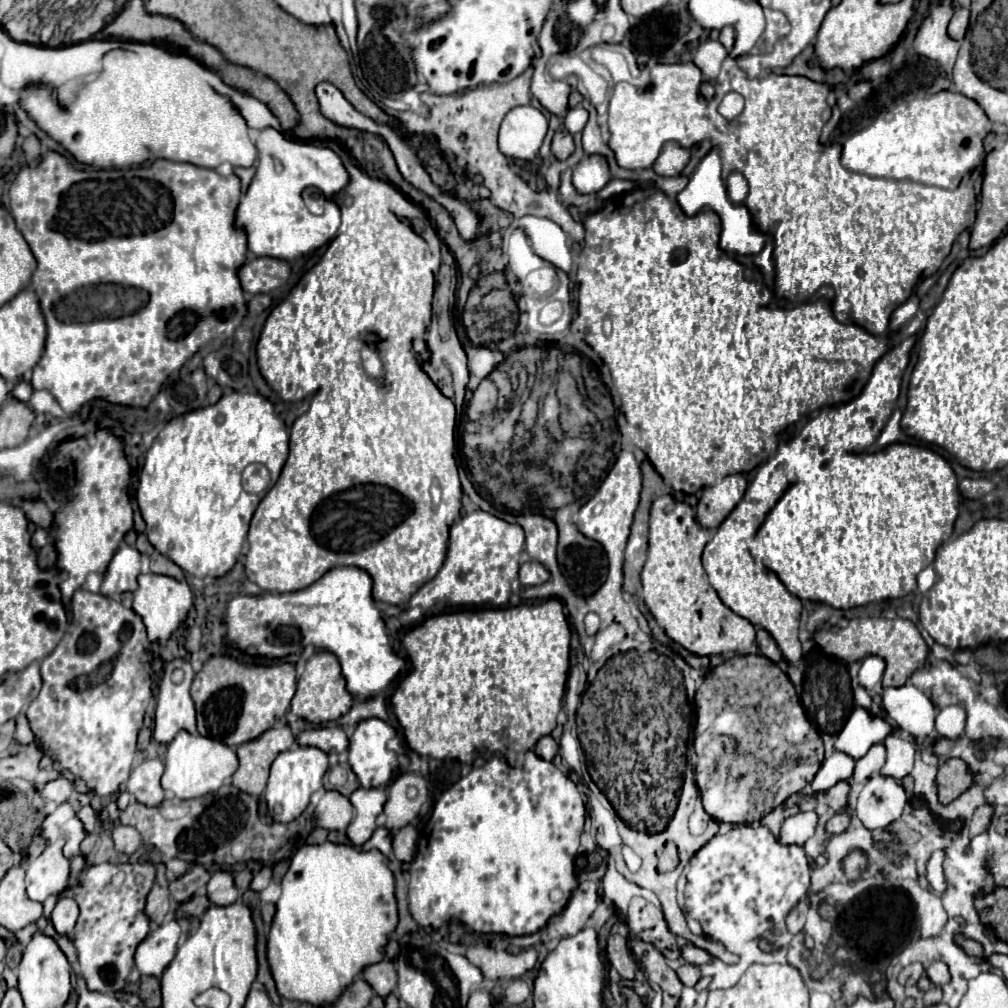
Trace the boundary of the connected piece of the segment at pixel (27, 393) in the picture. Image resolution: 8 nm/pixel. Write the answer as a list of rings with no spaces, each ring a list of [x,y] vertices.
[[[18,382],[14,388],[12,388],[12,394],[16,396],[16,400],[20,400],[20,402],[28,402],[30,400],[30,396],[32,396],[32,386],[28,384],[28,382]]]

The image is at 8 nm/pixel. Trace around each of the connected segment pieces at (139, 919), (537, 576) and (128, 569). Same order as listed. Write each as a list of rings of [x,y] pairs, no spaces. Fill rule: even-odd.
[[[150,862],[138,864],[96,864],[78,878],[70,896],[80,908],[74,928],[74,946],[78,952],[80,974],[88,990],[118,994],[126,986],[126,978],[134,966],[134,952],[148,936],[150,926],[144,914],[144,904],[150,888],[154,886],[154,866]],[[142,876],[142,882],[136,878]]]
[[[526,562],[520,566],[520,574],[518,574],[522,586],[538,586],[542,582],[548,580],[548,570],[540,564],[540,562]]]
[[[120,544],[114,552],[104,576],[100,592],[108,598],[118,598],[122,592],[134,592],[138,588],[142,554],[128,544]]]

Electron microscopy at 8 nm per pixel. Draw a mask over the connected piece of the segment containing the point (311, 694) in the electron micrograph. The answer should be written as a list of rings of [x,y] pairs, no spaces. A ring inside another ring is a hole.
[[[316,652],[308,662],[306,670],[298,680],[298,690],[292,698],[292,714],[298,718],[304,718],[310,724],[326,724],[332,720],[338,720],[352,708],[354,700],[352,694],[346,690],[346,680],[340,672],[338,660],[330,652]]]

